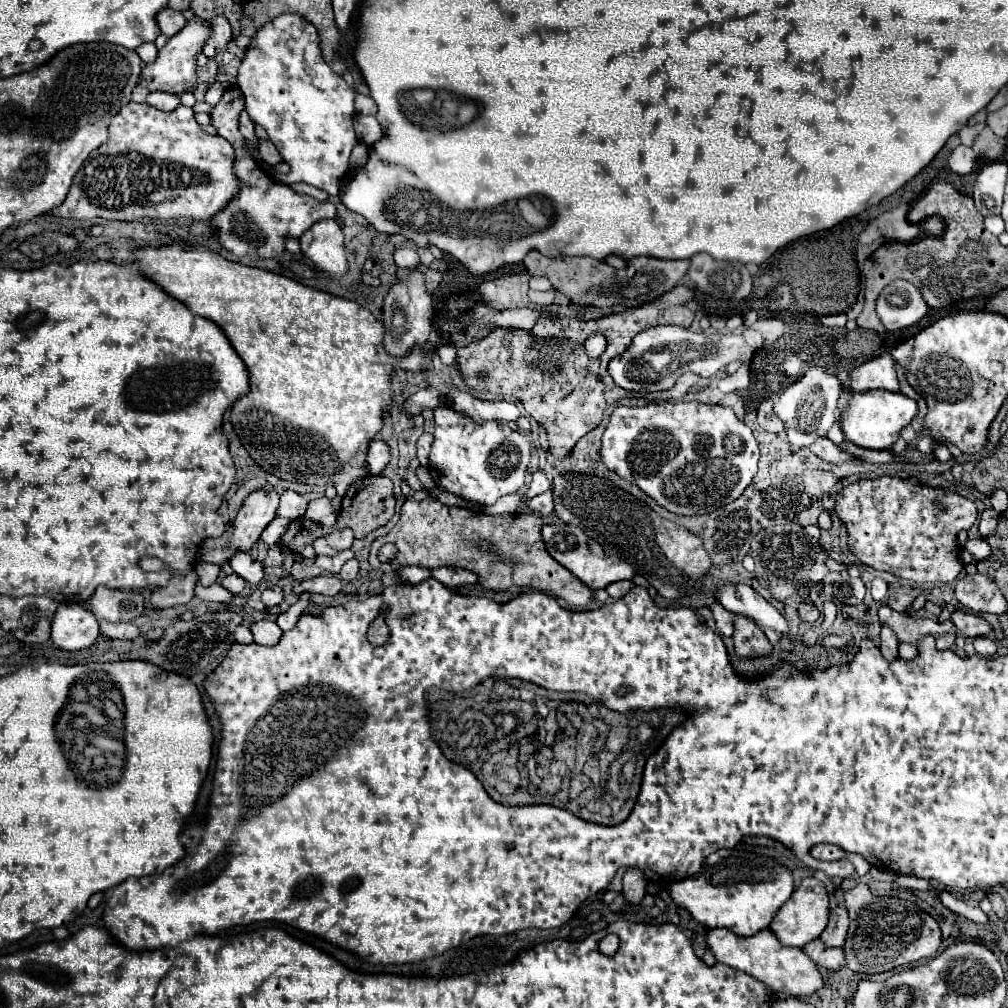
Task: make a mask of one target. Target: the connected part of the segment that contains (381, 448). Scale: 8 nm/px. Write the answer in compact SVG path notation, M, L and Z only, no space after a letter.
M371 441L369 453L367 453L367 465L369 465L369 475L381 475L385 465L389 463L391 453L389 447L383 441Z

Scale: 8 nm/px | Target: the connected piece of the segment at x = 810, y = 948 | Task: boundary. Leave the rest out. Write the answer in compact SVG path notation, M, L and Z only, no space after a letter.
M815 939L811 941L807 947L803 947L803 951L819 965L819 967L825 967L829 971L839 971L839 967L845 965L845 953L843 949L835 949L835 947L827 947L823 945L823 941Z

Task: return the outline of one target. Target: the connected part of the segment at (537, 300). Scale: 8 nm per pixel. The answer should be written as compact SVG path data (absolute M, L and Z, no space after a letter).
M551 288L546 292L529 290L528 295L530 295L533 303L538 304L541 307L545 307L553 303L555 292L554 288Z

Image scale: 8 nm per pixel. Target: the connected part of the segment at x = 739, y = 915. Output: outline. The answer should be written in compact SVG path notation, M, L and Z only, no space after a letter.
M739 849L715 851L707 857L697 875L669 887L673 901L679 907L683 905L699 923L709 929L725 927L739 937L751 937L761 929L767 929L775 913L791 897L793 889L791 871L777 859Z

